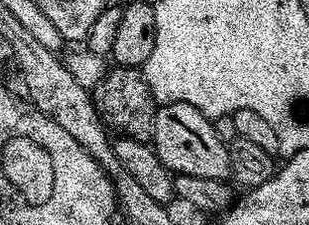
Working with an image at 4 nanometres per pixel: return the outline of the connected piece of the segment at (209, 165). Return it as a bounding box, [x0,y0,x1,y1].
[152,102,231,181]

